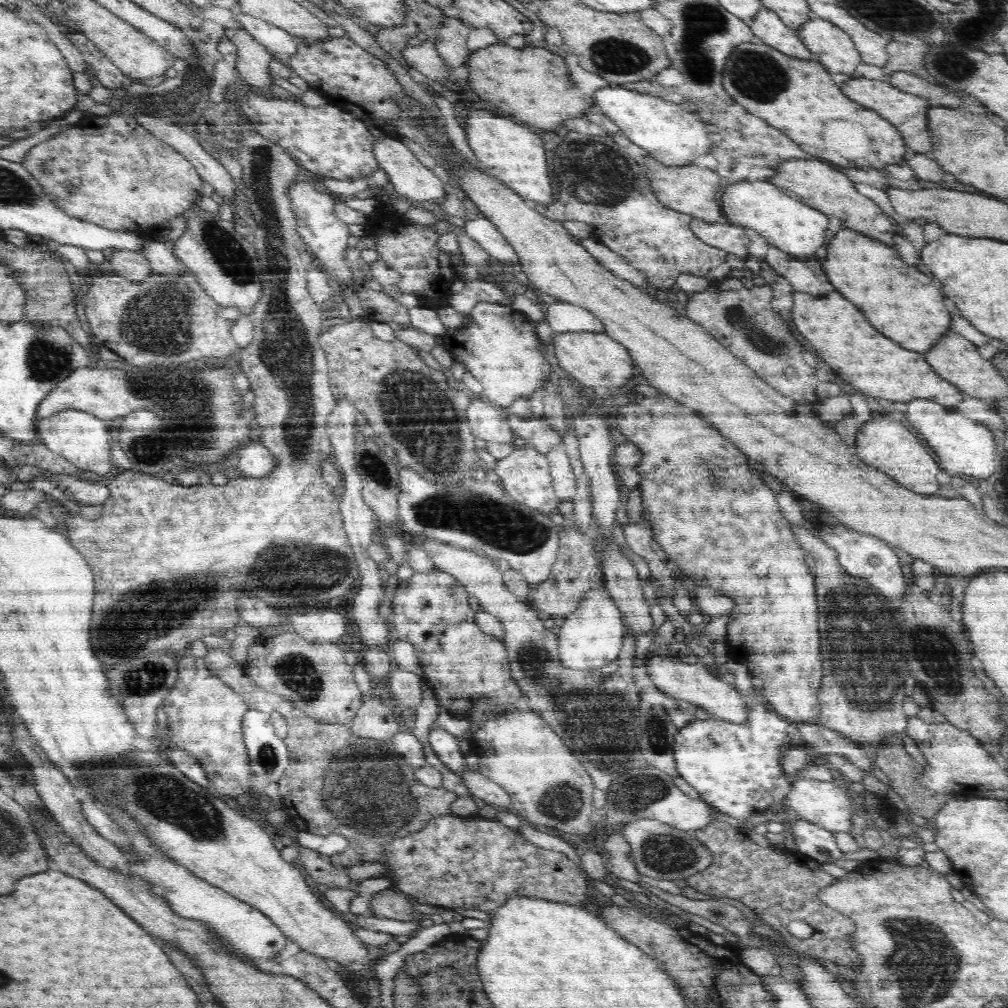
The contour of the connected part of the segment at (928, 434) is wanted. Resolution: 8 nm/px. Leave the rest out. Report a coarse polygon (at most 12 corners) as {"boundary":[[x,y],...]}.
{"boundary":[[930,399],[907,404],[907,424],[948,474],[990,478],[990,429]]}

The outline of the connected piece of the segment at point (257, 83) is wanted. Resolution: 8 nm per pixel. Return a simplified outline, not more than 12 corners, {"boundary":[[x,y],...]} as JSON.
{"boundary":[[244,27],[224,28],[236,44],[239,80],[267,91],[274,55]]}

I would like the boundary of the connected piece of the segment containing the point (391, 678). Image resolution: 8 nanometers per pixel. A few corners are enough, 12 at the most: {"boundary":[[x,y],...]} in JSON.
{"boundary":[[394,667],[385,683],[392,702],[404,709],[420,704],[423,678]]}

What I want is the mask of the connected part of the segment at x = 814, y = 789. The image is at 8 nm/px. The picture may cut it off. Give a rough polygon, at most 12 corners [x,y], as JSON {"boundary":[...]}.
{"boundary":[[797,778],[790,814],[852,834],[852,803],[833,781]]}

